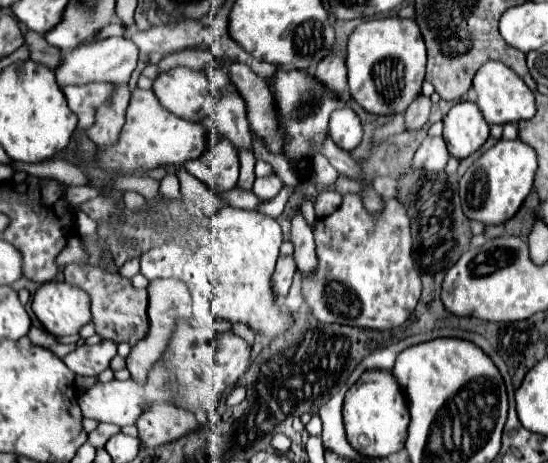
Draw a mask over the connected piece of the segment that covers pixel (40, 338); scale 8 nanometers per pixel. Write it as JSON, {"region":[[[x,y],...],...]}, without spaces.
{"region":[[[31,326],[27,336],[33,344],[51,349],[60,358],[64,358],[77,347],[76,344],[62,344],[49,332],[34,326]]]}

